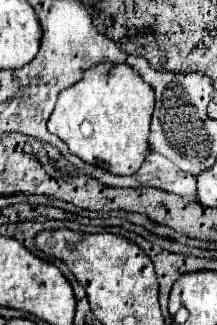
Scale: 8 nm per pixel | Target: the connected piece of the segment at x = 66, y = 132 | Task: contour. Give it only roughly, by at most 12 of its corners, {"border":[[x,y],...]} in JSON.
{"border":[[103,60],[59,94],[49,132],[135,174],[155,92]]}

